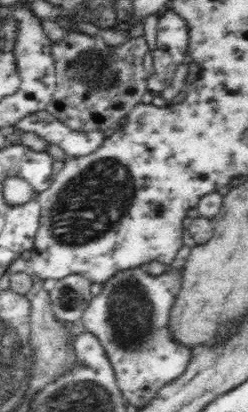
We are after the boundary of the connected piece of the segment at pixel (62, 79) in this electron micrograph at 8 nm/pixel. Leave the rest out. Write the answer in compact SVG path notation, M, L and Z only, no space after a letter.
M67 32L61 41L53 42L52 45L52 57L56 65L56 91L46 110L75 132L104 132L140 104L143 95L149 91L145 80L148 73L143 67L147 51L148 46L144 37L130 39L119 46L109 46L109 43L98 36L90 37L77 32Z

